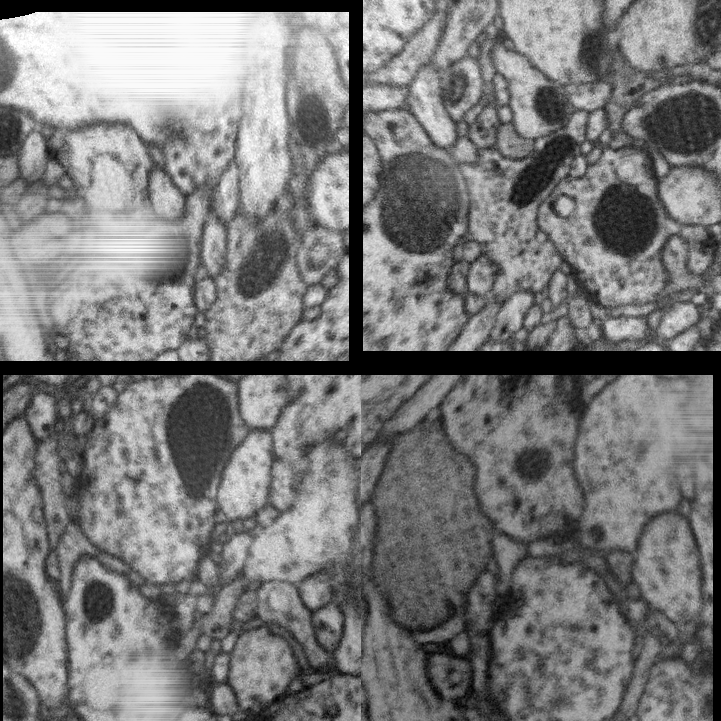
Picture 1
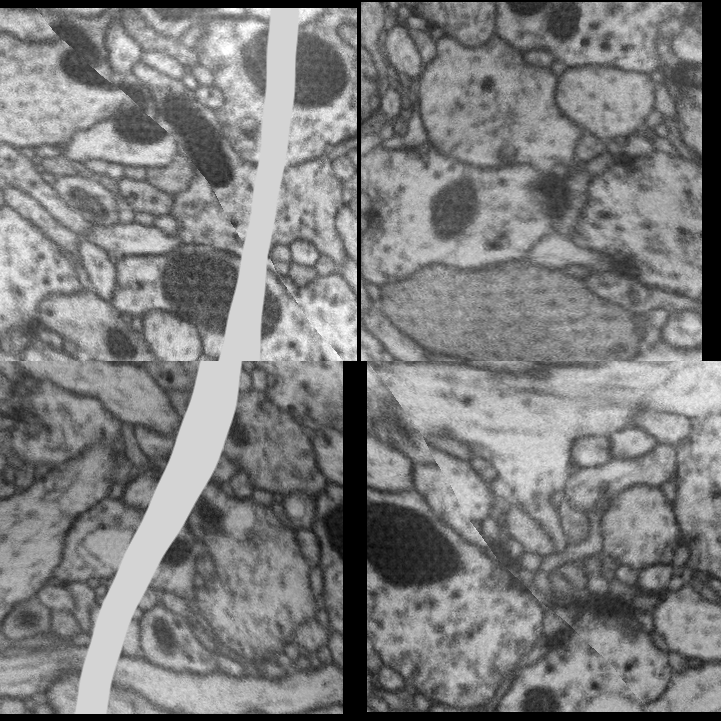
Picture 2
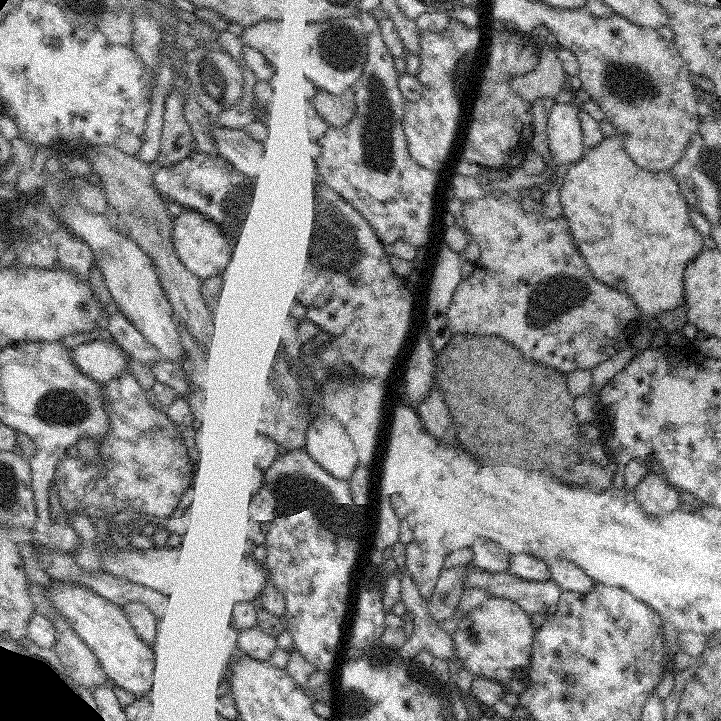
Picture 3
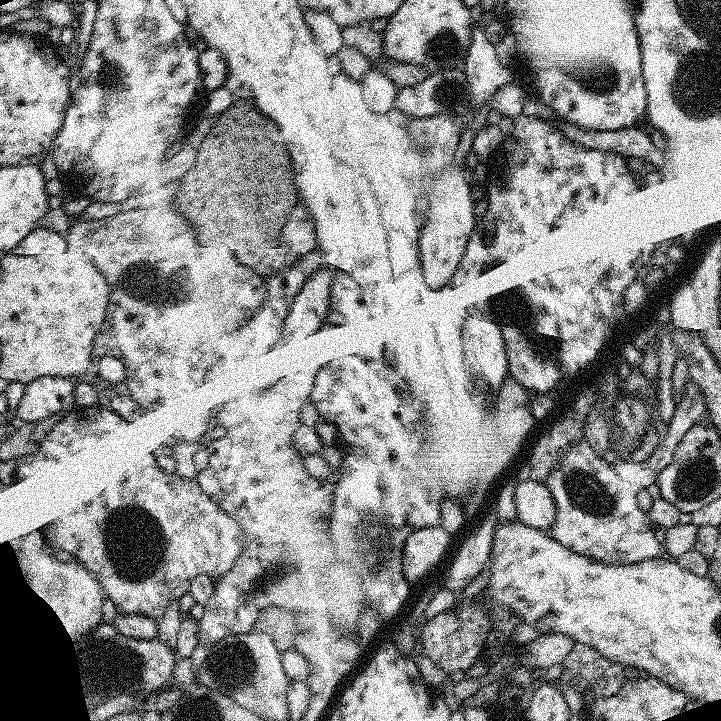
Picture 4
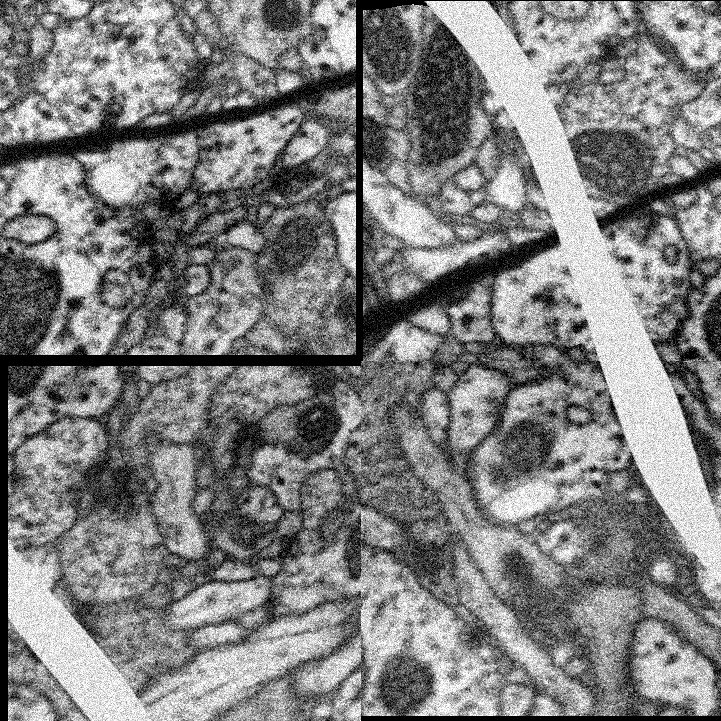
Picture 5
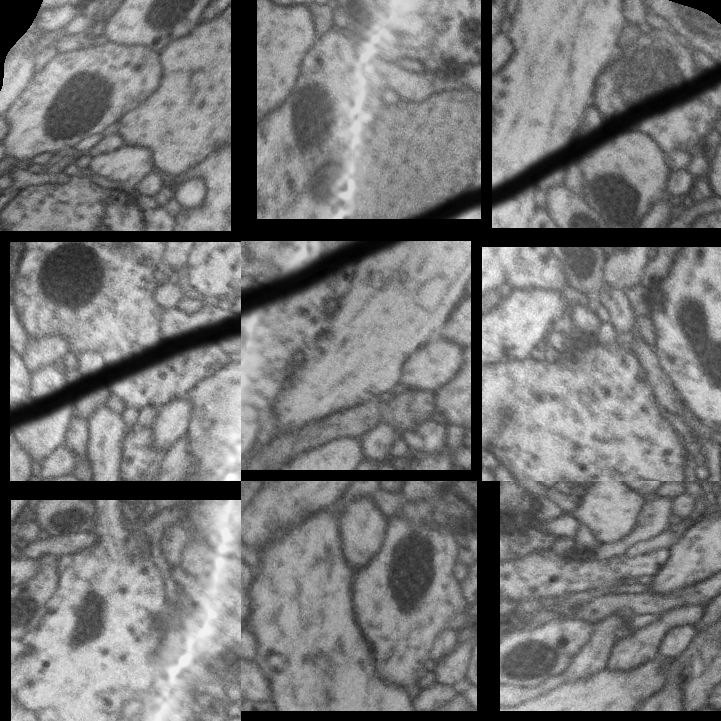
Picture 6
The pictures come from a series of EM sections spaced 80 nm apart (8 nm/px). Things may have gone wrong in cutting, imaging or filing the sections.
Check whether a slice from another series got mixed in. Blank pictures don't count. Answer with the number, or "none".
5

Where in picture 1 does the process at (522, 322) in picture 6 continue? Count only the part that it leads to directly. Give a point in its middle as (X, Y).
(245, 484)

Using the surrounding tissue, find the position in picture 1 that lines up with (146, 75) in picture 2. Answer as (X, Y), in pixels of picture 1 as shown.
(582, 120)

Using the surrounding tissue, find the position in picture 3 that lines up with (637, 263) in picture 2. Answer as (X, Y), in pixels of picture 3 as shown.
(616, 425)

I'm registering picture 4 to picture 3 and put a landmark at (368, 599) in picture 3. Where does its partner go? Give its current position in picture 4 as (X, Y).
(511, 155)

